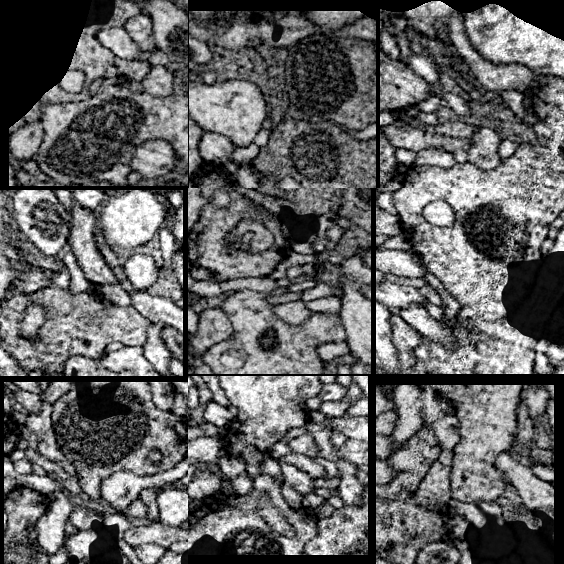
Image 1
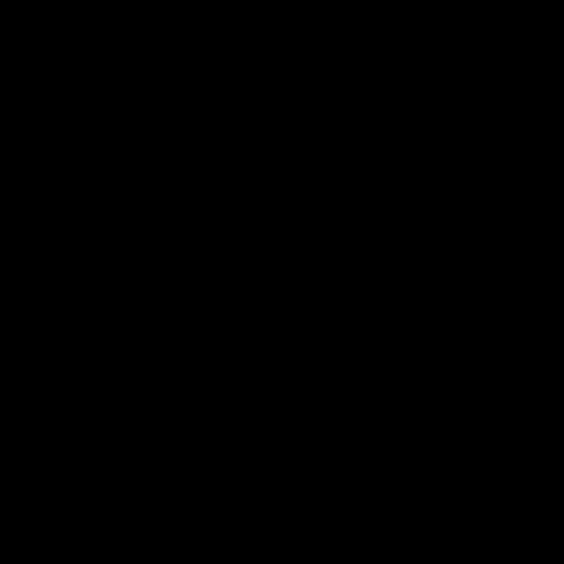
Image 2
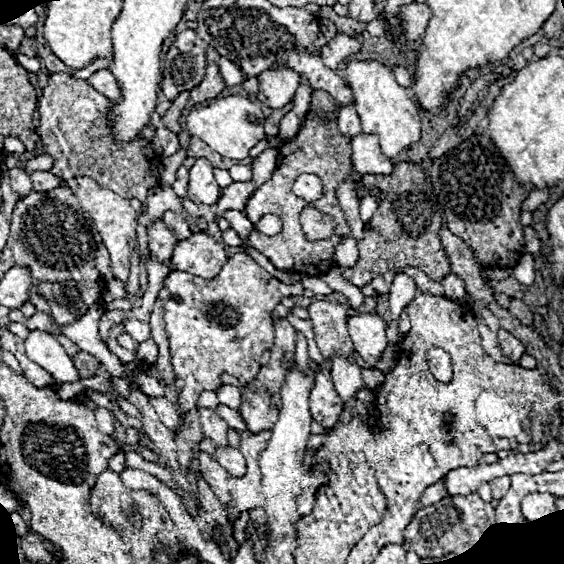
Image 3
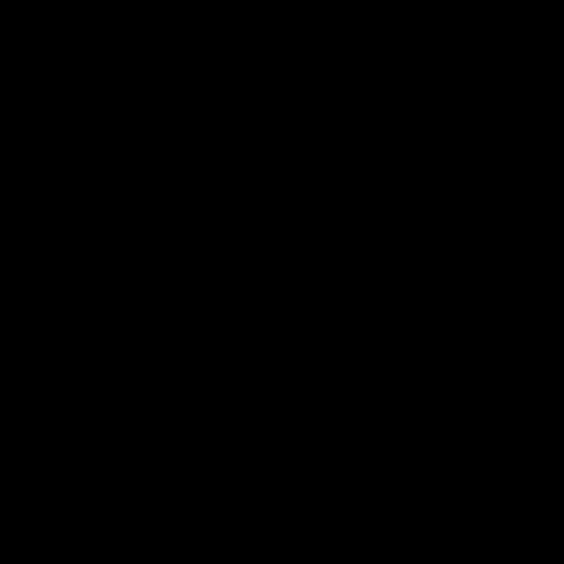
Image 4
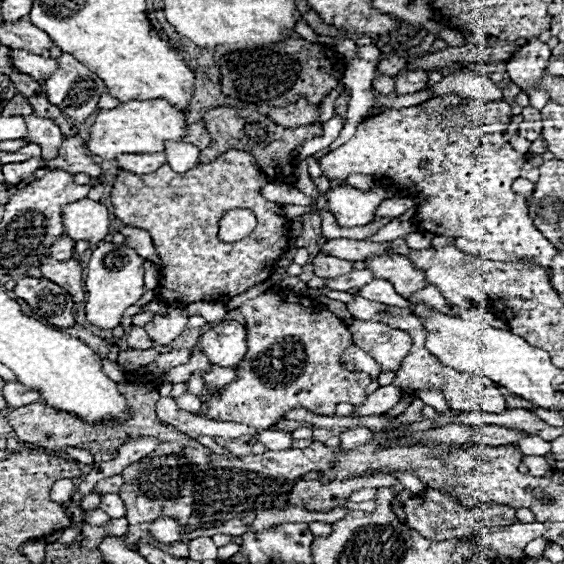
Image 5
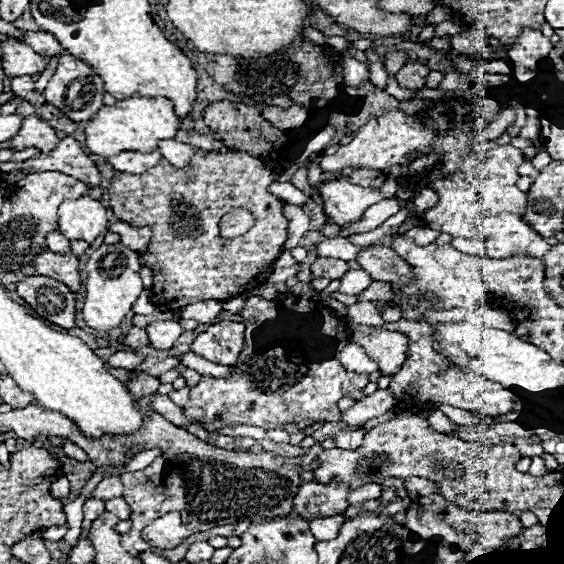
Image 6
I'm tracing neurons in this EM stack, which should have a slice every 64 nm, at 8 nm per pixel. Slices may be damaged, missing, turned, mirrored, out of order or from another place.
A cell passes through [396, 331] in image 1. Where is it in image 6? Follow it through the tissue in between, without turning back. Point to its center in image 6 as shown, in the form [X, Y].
[382, 263]

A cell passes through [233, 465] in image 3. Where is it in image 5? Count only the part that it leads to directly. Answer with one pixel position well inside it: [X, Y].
[434, 399]

